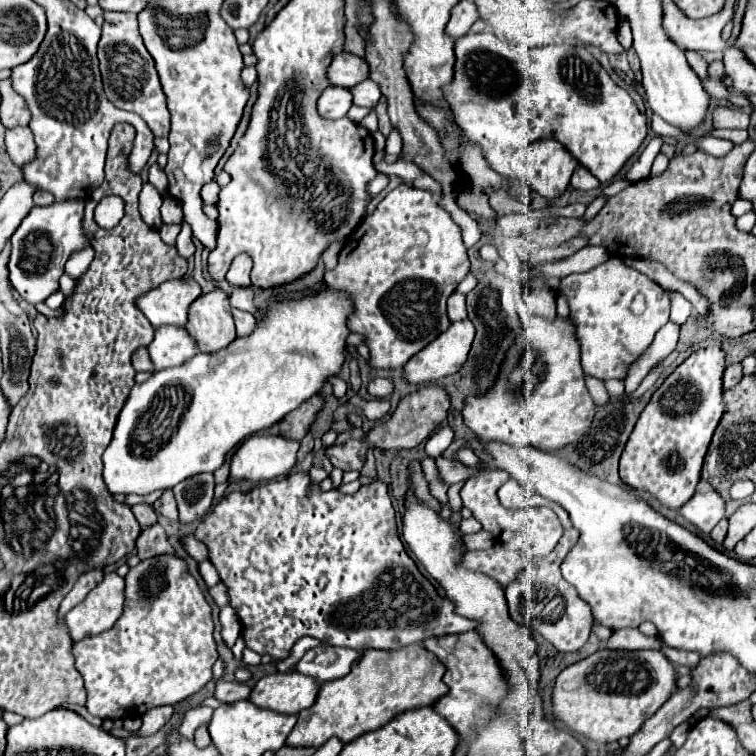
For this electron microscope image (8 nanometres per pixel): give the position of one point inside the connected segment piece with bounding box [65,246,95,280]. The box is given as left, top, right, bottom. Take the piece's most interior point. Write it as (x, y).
(77, 265)

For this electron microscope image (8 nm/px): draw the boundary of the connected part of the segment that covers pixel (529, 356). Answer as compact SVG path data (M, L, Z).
M537 316L523 320L521 334L501 364L493 394L487 394L485 398L471 396L463 408L465 424L479 438L505 442L515 448L533 446L547 452L577 442L585 430L589 430L593 414L595 404L585 388L573 324L561 318L545 322Z

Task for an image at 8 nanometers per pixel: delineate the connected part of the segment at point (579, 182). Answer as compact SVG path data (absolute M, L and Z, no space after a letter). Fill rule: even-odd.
M579 164L571 176L571 186L575 190L593 190L599 186L599 180L585 166Z

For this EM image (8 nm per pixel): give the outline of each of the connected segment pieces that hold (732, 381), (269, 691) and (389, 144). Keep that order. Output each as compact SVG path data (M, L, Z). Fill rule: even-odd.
M731 364L731 366L727 366L725 372L723 372L723 390L733 388L741 378L743 378L743 374L741 374L741 364Z
M275 672L263 676L249 696L257 708L279 714L299 714L309 708L317 696L317 682L309 676L293 672Z
M392 127L386 139L385 152L387 154L401 153L401 150L402 150L401 135L395 127Z

